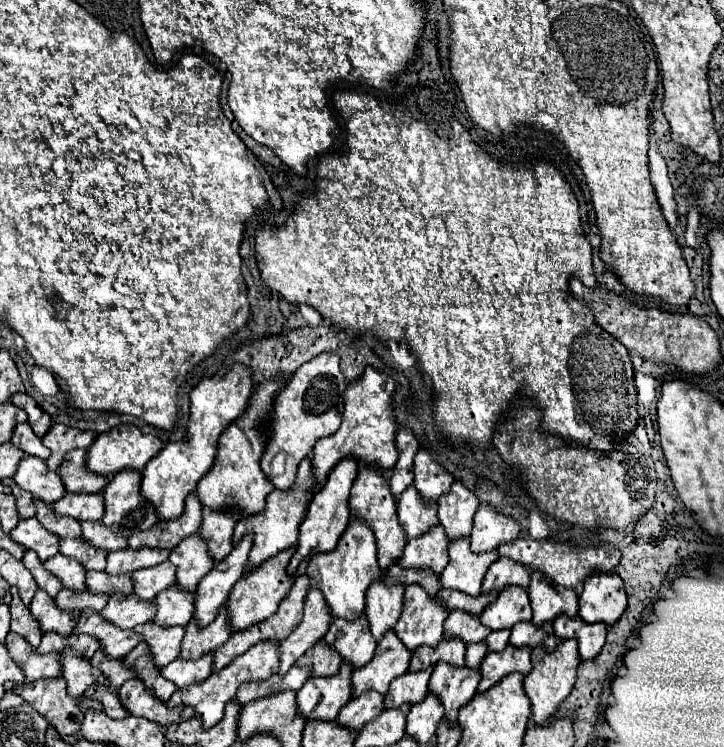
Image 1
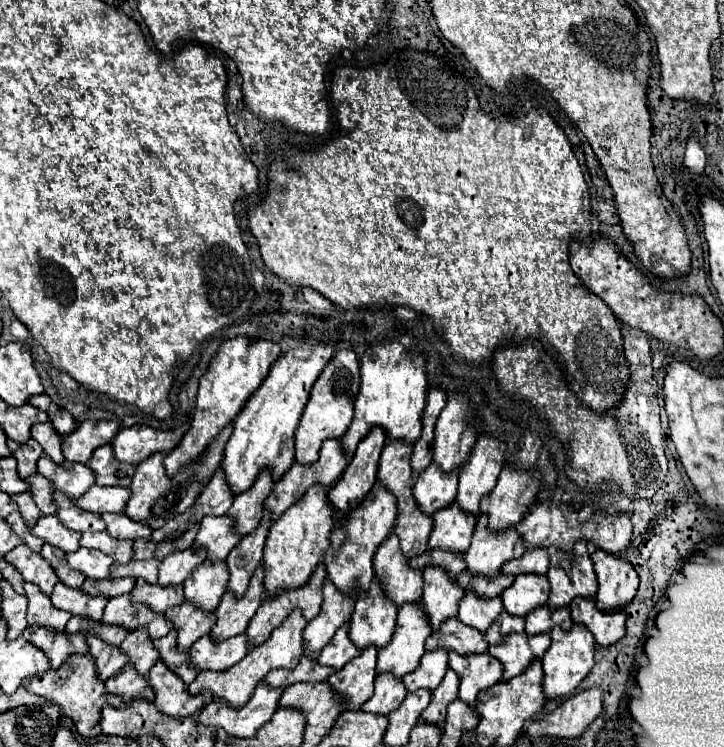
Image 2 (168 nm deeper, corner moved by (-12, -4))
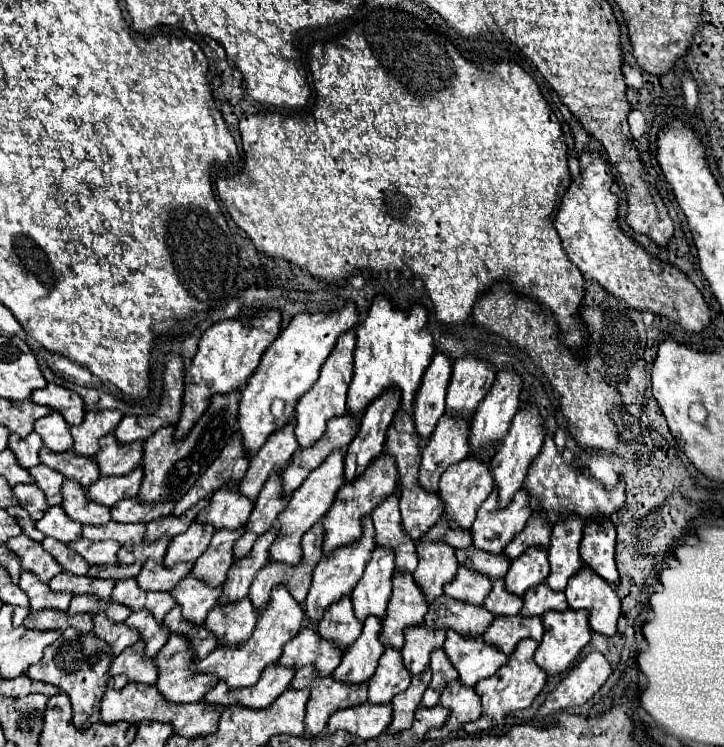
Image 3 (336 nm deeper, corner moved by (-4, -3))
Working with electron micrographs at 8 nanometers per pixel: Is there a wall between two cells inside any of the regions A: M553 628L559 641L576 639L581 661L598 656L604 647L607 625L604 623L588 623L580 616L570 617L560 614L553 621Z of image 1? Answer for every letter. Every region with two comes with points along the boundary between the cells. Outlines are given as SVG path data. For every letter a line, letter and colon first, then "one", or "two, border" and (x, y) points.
A: one

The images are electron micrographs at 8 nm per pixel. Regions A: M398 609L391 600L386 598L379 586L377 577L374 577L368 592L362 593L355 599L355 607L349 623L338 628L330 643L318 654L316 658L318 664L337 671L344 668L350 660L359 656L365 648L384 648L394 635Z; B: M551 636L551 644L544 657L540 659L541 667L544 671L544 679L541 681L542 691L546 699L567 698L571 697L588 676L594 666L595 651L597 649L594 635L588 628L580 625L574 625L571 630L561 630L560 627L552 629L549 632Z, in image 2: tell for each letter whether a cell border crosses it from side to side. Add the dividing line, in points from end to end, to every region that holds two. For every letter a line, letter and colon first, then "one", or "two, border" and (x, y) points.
A: two, border (349, 623), (347, 636), (361, 650)
B: one

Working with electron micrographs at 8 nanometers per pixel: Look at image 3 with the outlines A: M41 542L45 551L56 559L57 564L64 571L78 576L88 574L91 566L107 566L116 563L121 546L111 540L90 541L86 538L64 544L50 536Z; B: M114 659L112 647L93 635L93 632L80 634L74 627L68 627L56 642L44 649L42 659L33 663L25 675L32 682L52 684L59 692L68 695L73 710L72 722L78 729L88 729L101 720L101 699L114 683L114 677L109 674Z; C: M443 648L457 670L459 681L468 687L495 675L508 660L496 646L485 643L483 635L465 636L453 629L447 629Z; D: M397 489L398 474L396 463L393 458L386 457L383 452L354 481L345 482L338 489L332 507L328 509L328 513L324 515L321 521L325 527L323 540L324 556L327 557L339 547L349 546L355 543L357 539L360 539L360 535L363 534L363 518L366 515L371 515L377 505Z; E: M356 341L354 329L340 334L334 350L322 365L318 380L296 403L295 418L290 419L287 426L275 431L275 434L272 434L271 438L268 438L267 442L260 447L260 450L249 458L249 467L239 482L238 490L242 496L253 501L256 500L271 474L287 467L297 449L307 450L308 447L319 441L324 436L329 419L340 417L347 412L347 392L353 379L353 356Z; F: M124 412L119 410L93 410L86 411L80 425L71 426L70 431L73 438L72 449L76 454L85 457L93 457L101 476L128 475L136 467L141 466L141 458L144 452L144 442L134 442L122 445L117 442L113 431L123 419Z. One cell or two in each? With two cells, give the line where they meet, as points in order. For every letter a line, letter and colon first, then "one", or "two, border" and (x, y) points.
A: two, border (66, 544), (79, 554), (91, 565)
B: one
C: one
D: one
E: two, border (295, 418), (294, 434), (299, 447)
F: two, border (112, 433), (108, 432), (99, 440), (99, 448), (92, 456)

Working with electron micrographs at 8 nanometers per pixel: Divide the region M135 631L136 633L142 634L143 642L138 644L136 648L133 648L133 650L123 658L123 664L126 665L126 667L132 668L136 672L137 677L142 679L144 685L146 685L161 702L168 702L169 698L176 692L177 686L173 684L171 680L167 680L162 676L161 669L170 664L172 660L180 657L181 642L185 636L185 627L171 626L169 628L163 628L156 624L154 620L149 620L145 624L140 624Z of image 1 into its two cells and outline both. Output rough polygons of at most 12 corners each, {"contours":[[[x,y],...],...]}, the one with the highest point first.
{"contours":[[[154,620],[135,631],[159,669],[180,657],[185,627]],[[141,642],[123,658],[161,702],[176,684],[162,676],[151,648]]]}

